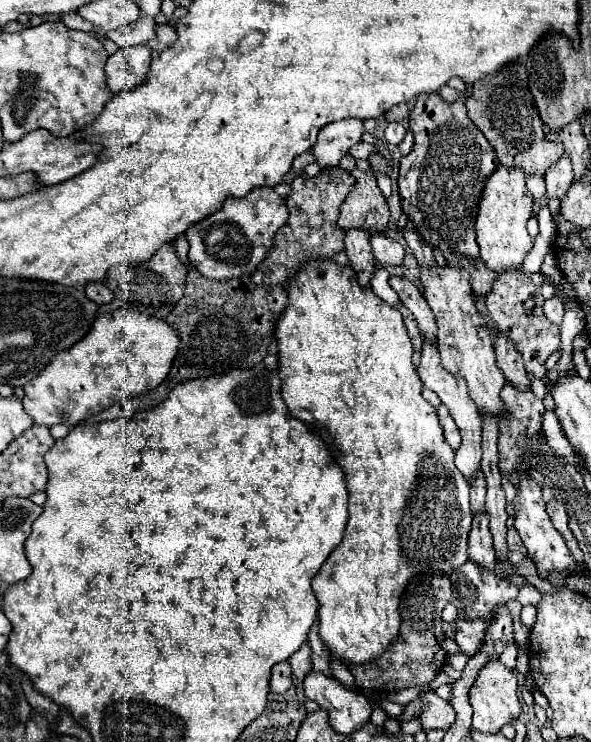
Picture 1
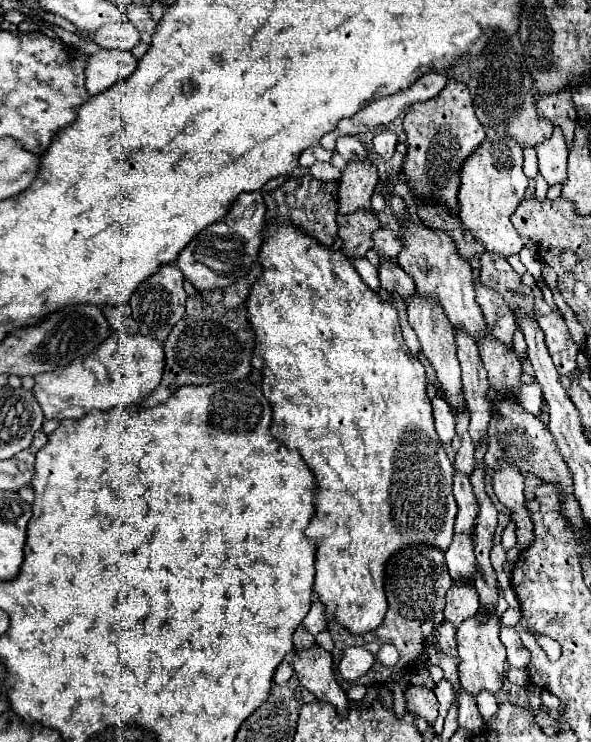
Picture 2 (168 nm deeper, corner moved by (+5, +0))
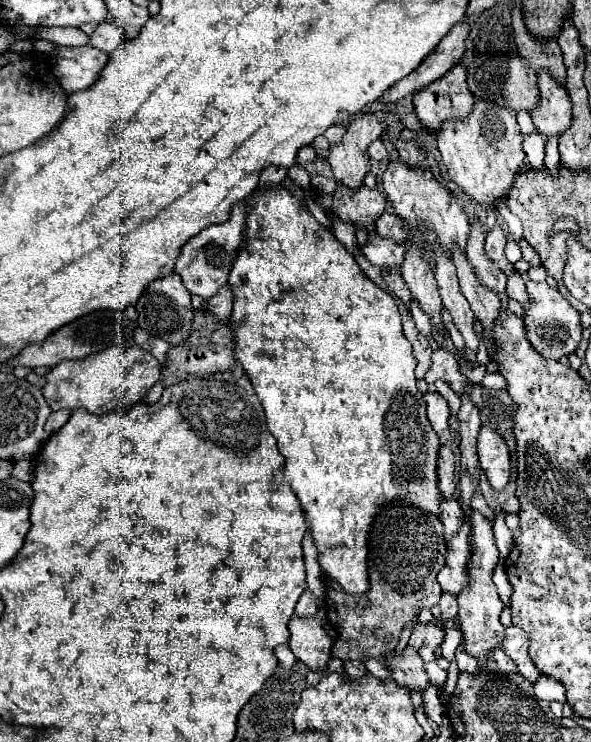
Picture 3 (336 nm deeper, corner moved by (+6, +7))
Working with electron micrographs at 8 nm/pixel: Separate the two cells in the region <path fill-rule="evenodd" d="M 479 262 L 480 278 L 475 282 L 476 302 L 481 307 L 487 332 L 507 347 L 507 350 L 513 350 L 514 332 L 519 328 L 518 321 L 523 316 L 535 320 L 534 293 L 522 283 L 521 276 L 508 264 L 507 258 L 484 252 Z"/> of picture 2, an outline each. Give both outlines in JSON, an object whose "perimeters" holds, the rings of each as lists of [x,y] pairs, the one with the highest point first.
{"perimeters":[[[[484,252],[479,262],[479,282],[499,293],[514,312],[515,318],[520,320],[525,316],[535,320],[534,293],[522,283],[521,276],[508,264],[507,258]]],[[[475,282],[476,302],[481,307],[487,332],[492,335],[507,350],[513,350],[513,338],[519,319],[506,305],[499,293],[484,287],[481,282]]]]}

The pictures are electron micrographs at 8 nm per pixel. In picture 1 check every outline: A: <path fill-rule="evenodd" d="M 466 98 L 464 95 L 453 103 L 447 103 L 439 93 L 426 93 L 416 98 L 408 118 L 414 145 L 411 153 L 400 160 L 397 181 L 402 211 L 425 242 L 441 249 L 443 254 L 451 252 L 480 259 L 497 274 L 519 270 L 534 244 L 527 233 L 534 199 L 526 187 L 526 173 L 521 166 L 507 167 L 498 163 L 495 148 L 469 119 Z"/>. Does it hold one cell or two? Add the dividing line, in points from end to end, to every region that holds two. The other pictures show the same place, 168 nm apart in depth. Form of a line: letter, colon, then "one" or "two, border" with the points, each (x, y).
A: two, border (498, 163), (488, 175), (482, 187), (474, 219), (475, 240), (479, 249), (479, 258)

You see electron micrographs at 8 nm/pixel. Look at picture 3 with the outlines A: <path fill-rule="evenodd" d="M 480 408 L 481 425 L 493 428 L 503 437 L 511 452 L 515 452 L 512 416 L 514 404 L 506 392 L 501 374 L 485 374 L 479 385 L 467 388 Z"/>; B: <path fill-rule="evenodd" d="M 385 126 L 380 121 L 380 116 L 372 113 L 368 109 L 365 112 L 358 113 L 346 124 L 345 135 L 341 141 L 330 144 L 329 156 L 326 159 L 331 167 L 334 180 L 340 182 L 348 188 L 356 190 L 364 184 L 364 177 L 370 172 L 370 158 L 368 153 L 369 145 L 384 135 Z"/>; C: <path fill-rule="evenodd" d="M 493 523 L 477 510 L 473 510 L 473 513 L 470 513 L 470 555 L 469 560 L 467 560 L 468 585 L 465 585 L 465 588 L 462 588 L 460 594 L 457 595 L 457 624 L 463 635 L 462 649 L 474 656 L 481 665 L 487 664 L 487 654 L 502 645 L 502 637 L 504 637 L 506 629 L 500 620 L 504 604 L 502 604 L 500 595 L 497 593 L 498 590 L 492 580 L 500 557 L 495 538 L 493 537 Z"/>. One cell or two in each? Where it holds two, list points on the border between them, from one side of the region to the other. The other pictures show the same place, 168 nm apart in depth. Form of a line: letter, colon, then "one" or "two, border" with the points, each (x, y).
A: two, border (477, 385), (483, 388), (505, 390)
B: one
C: one

